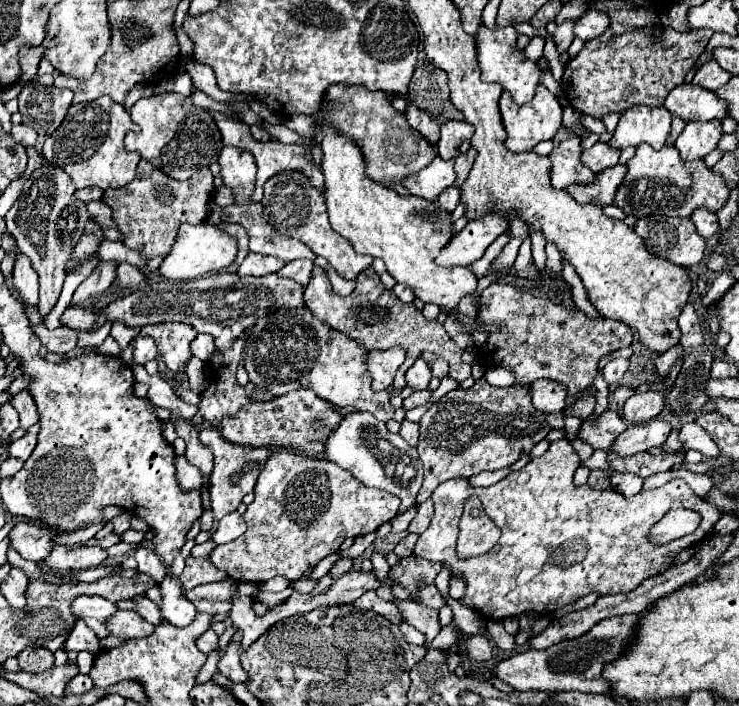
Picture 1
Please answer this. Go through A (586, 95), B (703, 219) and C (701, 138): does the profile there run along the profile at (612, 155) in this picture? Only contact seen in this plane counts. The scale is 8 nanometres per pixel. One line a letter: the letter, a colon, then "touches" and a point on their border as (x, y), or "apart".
A: apart
B: apart
C: apart

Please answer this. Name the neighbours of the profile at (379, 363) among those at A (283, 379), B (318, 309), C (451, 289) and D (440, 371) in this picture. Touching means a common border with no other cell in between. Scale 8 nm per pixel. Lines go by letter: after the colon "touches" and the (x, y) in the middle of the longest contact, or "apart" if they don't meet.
A: touches (370, 376)
B: touches (392, 348)
C: apart
D: apart

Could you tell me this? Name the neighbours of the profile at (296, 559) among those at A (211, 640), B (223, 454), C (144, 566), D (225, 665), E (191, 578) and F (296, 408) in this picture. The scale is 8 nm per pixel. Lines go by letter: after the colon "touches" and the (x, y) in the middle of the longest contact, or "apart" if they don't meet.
A: apart
B: touches (262, 470)
C: apart
D: apart
E: touches (217, 567)
F: touches (298, 453)

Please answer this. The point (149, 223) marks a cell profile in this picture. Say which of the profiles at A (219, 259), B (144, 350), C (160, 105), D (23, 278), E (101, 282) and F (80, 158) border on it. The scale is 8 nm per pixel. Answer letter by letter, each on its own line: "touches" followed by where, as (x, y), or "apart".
A: touches (177, 231)
B: apart
C: touches (170, 176)
D: apart
E: apart
F: touches (128, 182)

